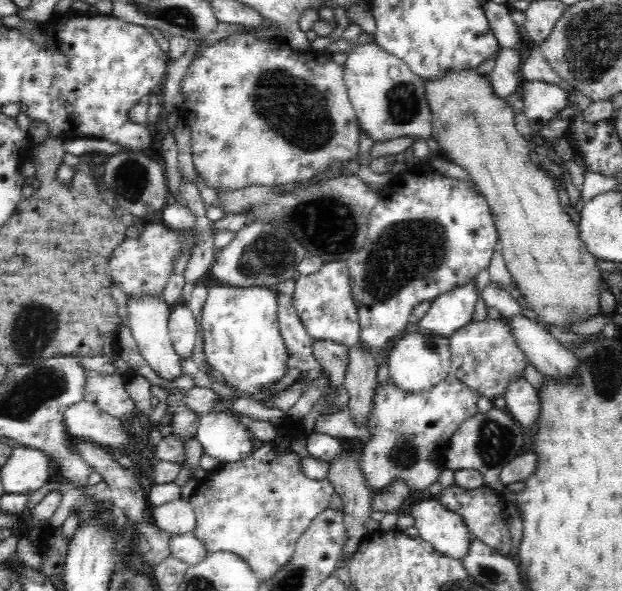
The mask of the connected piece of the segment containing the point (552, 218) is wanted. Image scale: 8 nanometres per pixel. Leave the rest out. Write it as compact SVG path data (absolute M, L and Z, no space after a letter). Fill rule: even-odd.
M468 68L466 71L446 72L445 75L438 76L437 79L426 81L425 83L425 97L430 107L431 123L434 140L437 140L439 148L446 152L446 156L449 160L460 165L469 176L475 185L478 192L485 196L494 218L494 223L499 235L499 247L501 250L502 259L505 262L508 273L512 276L512 281L515 285L514 288L520 291L520 301L524 301L527 308L531 309L536 314L536 323L542 325L542 327L549 330L551 326L569 328L572 323L579 320L593 319L596 315L602 313L600 311L600 295L601 295L601 270L596 264L597 259L591 256L585 249L585 245L579 238L579 231L577 226L572 222L568 212L564 210L560 203L560 197L558 196L558 190L554 185L553 179L540 169L536 164L532 163L530 155L528 154L528 138L523 137L516 131L514 127L514 112L512 108L508 106L506 100L500 99L500 97L494 95L493 88L490 87L490 80L484 78L478 74L478 71L474 68Z

